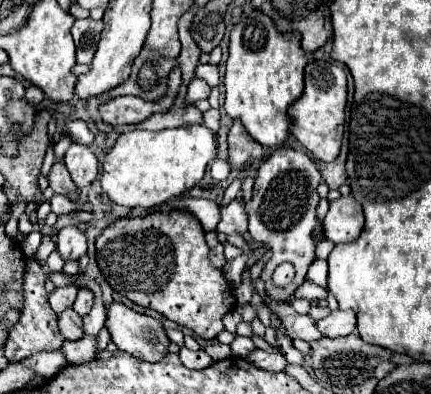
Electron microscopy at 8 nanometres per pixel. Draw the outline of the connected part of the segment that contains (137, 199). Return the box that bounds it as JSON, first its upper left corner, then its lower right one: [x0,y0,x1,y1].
[100,124,216,210]

